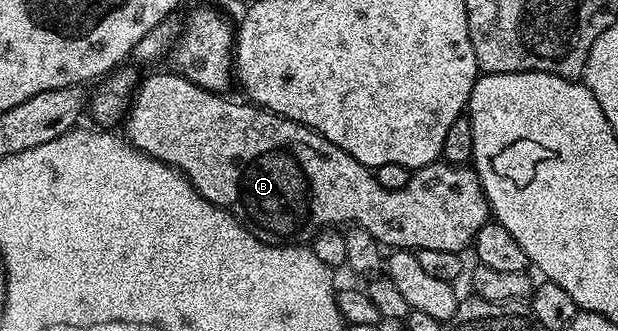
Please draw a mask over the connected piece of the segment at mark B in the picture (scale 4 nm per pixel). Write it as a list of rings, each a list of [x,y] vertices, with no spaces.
[[[177,71],[174,72],[154,72],[147,80],[145,77],[139,83],[134,93],[134,99],[130,102],[130,110],[124,117],[125,139],[133,148],[139,148],[144,154],[148,154],[152,158],[164,162],[169,168],[175,168],[177,172],[181,172],[185,180],[189,182],[190,187],[196,189],[208,202],[212,202],[223,212],[235,216],[244,225],[247,233],[255,236],[261,244],[306,246],[309,245],[321,228],[354,225],[364,227],[369,234],[372,234],[374,239],[378,240],[380,245],[391,244],[389,247],[394,250],[423,248],[424,250],[448,250],[449,252],[461,253],[462,248],[469,249],[473,245],[477,238],[477,232],[491,219],[490,203],[486,201],[482,184],[478,181],[478,173],[474,171],[473,167],[461,168],[458,164],[442,164],[443,162],[425,164],[423,168],[417,169],[411,175],[409,182],[400,190],[384,190],[384,186],[380,186],[380,182],[376,182],[371,169],[364,167],[360,162],[356,162],[356,158],[352,158],[347,152],[340,150],[332,142],[328,142],[319,132],[314,132],[311,128],[306,128],[302,124],[292,122],[283,116],[277,116],[275,112],[267,112],[266,109],[259,108],[253,102],[243,102],[241,99],[239,99],[240,101],[229,100],[229,95],[204,90],[193,84],[188,77],[179,74]]]

